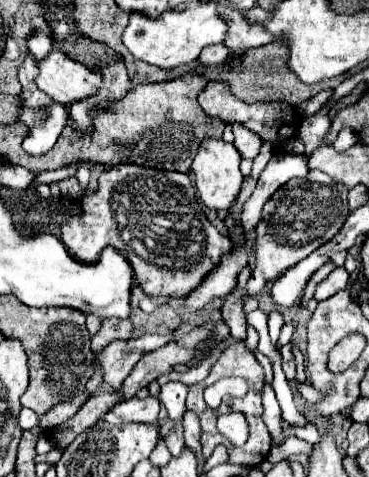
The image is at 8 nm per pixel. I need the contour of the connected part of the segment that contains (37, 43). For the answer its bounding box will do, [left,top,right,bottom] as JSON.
[29,32,51,60]

